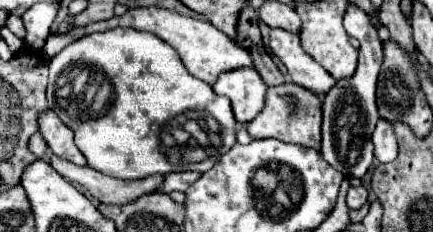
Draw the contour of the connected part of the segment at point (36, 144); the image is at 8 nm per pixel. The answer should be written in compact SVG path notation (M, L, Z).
M35 132L35 134L31 136L31 140L29 140L29 150L31 150L37 158L41 158L41 156L45 154L47 144L45 144L45 140L43 140L43 136L41 136L39 132Z

